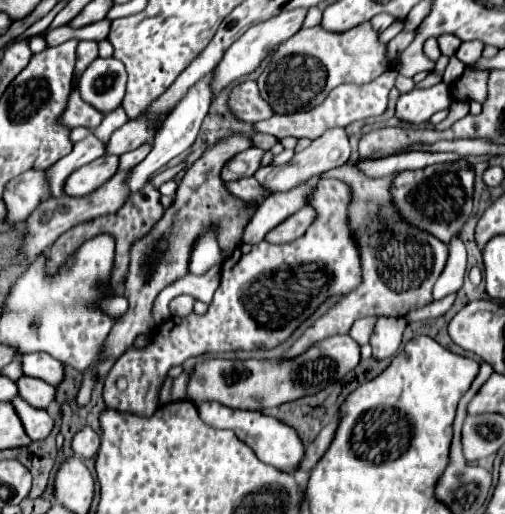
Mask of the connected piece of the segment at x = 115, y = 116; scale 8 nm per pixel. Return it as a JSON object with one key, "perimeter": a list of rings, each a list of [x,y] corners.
{"perimeter":[[[118,107],[118,109],[114,109],[114,111],[110,111],[108,115],[104,115],[104,121],[94,129],[94,135],[100,139],[100,141],[108,141],[108,137],[120,127],[120,125],[124,125],[128,121],[128,117],[126,117],[126,113],[124,113],[124,109],[122,107]]]}

